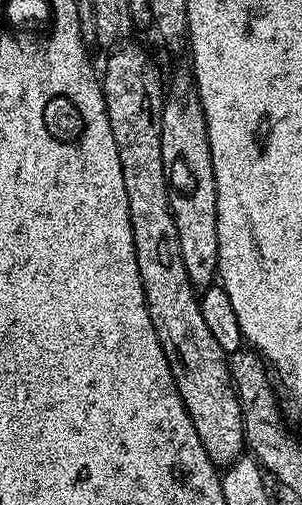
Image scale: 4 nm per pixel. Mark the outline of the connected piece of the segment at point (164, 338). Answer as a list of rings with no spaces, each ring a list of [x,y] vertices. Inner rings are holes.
[[[132,41],[117,46],[109,55],[112,56],[109,57],[104,71],[102,67],[104,100],[110,117],[110,129],[118,145],[122,181],[126,185],[126,201],[130,209],[134,253],[138,261],[140,280],[144,286],[150,321],[166,353],[166,361],[178,385],[178,393],[182,397],[186,413],[190,421],[194,421],[194,429],[198,429],[198,441],[202,441],[202,449],[206,449],[210,461],[216,464],[217,468],[224,469],[246,451],[244,406],[240,404],[240,398],[236,395],[229,352],[224,351],[222,345],[218,345],[218,341],[214,341],[214,333],[210,333],[206,320],[202,318],[197,288],[192,286],[186,273],[186,264],[182,262],[182,241],[178,237],[178,225],[174,225],[174,213],[170,209],[168,196],[168,175],[164,172],[162,161],[162,109],[166,98],[166,79],[165,76],[164,79],[160,76],[155,61],[142,48],[135,47]]]

